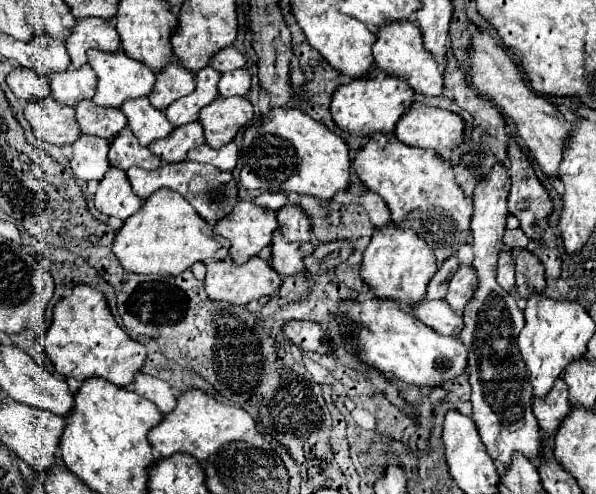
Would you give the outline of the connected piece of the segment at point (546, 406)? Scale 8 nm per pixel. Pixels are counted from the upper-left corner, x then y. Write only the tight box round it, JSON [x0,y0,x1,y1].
[533,379,569,437]

